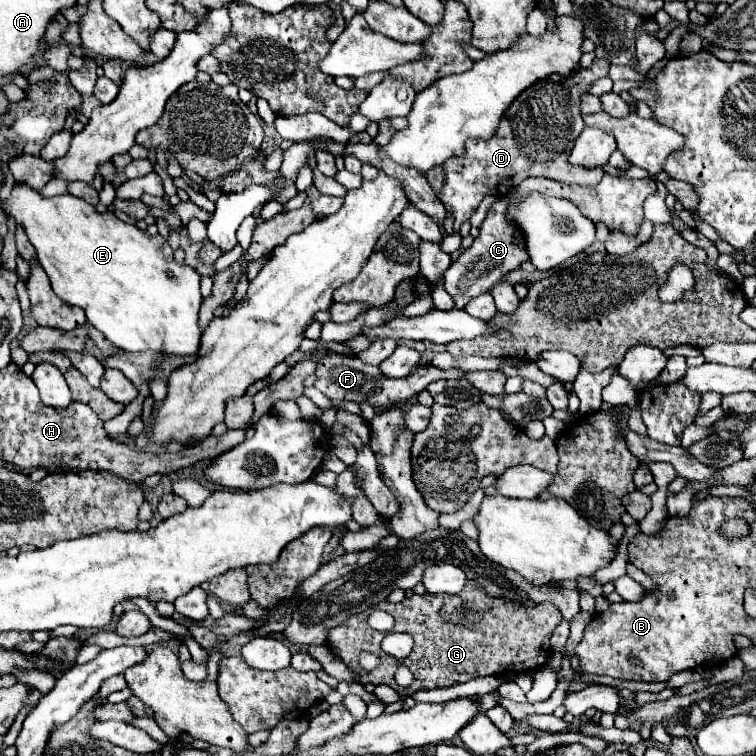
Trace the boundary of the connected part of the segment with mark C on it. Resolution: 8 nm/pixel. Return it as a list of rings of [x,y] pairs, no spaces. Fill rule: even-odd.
[[[498,198],[494,202],[484,224],[480,226],[480,234],[474,240],[474,244],[466,248],[442,274],[442,286],[450,294],[450,298],[454,300],[454,308],[458,310],[464,308],[472,298],[488,292],[494,284],[502,280],[502,276],[506,276],[510,270],[520,268],[520,264],[528,260],[528,252],[520,230],[514,224],[510,224],[504,216],[508,202],[508,198]]]

